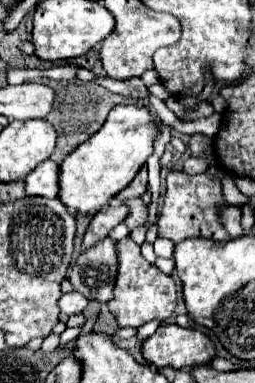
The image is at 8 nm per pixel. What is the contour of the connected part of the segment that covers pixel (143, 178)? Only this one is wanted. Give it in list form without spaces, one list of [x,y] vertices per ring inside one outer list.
[[[142,166],[138,176],[122,192],[118,192],[118,200],[124,202],[130,198],[140,198],[146,190],[148,190],[148,172],[146,172],[146,166]]]

